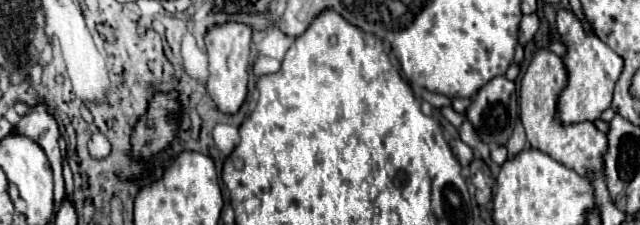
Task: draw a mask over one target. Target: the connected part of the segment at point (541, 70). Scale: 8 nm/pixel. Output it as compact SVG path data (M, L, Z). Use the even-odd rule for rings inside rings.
M550 49L536 51L520 83L520 119L526 129L526 139L534 149L588 177L592 171L602 171L602 149L606 149L606 135L600 133L590 121L564 127L554 119L556 97L562 91L562 85L566 85L566 69L562 59Z

